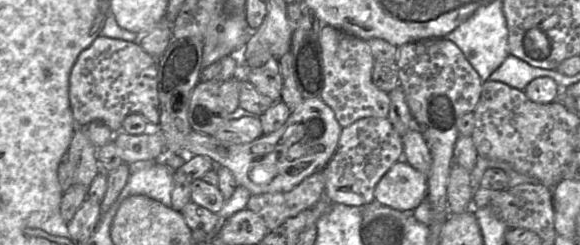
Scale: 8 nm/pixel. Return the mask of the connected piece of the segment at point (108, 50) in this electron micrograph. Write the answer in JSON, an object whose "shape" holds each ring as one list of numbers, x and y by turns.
{"shape":[[99,35,79,54,71,68,68,98,77,126,101,120,113,132,120,132,124,118,131,113,139,113,148,123,158,127,156,60,134,42]]}

